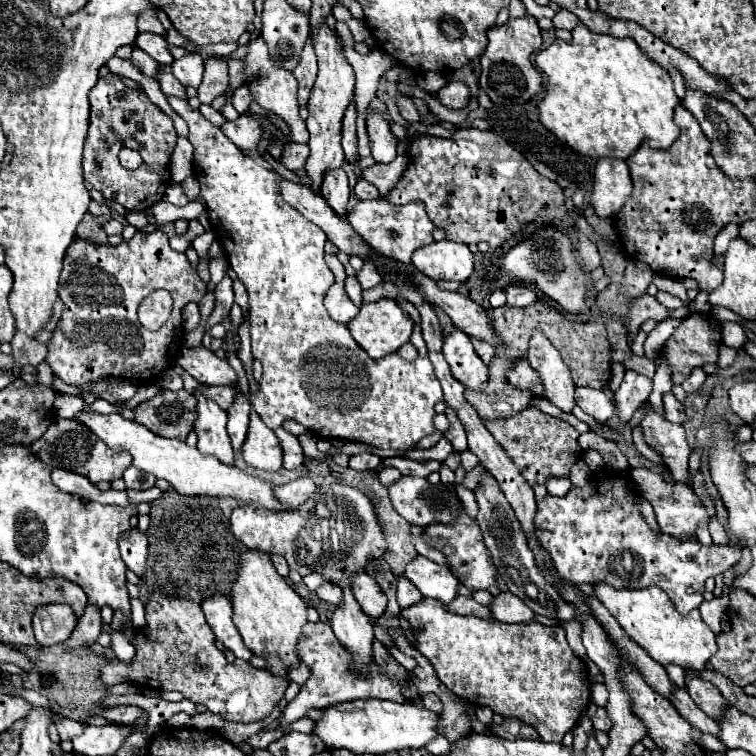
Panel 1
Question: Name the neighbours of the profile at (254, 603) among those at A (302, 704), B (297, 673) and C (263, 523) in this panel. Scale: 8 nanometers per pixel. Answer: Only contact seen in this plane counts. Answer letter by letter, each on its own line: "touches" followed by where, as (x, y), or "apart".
A: touches (296, 643)
B: touches (288, 667)
C: touches (260, 550)

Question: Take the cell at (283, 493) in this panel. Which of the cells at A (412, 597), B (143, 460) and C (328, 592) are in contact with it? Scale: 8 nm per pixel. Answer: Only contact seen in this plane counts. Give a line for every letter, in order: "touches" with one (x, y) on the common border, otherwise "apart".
A: apart
B: touches (277, 499)
C: apart

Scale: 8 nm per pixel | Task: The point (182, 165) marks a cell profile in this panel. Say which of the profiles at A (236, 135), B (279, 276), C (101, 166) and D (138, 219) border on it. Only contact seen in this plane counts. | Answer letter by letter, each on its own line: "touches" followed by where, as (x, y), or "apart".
A: apart
B: touches (193, 155)
C: touches (169, 160)
D: apart

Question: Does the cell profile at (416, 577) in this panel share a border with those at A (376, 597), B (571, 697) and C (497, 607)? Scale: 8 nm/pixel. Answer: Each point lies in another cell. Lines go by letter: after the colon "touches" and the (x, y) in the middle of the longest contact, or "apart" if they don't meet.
A: apart
B: touches (434, 599)
C: apart

